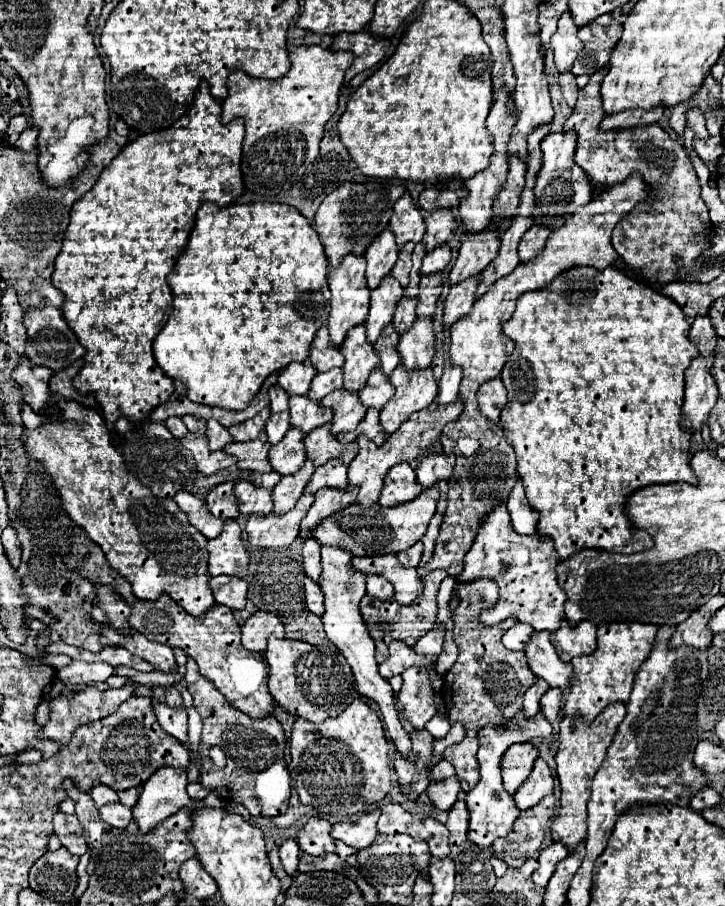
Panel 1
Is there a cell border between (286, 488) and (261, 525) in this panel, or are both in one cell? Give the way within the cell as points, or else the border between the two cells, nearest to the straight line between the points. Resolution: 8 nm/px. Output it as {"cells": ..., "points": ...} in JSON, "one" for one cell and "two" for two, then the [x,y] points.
{"cells":"two","points":[[272,513],[276,516],[283,516],[296,505],[296,502],[298,502],[303,494]]}

